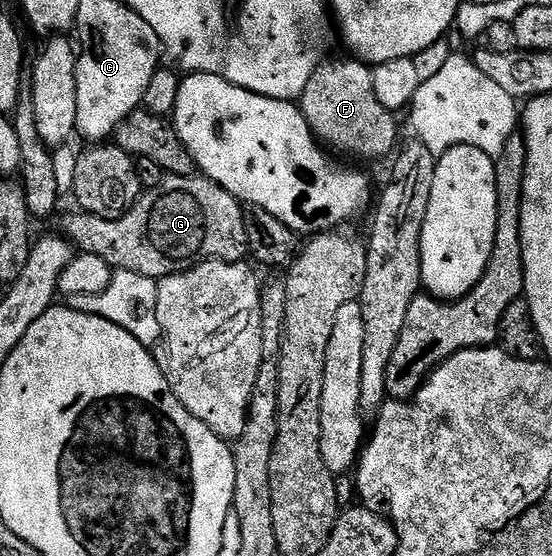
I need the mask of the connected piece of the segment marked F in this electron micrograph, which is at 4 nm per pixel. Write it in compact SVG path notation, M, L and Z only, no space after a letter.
M358 59L346 60L322 62L302 87L299 106L309 128L322 144L330 143L345 155L354 155L357 159L392 156L399 141L394 112L379 105L372 68Z

